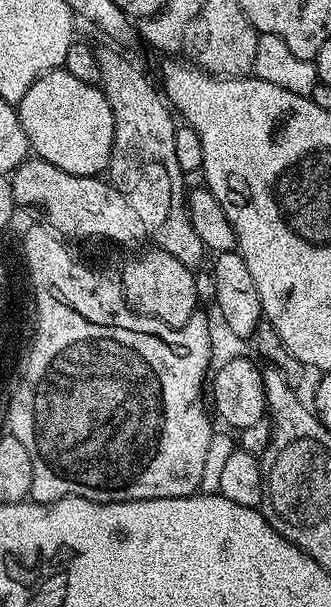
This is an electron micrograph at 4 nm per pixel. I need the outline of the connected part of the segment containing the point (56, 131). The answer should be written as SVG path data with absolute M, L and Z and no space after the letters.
M66 69L51 70L43 74L34 84L30 84L30 92L22 96L18 103L18 113L22 132L26 132L31 153L35 157L54 164L54 168L62 168L62 172L70 172L74 176L100 176L108 169L110 152L114 144L114 112L110 112L110 104L99 85L78 80L78 76L70 76Z

